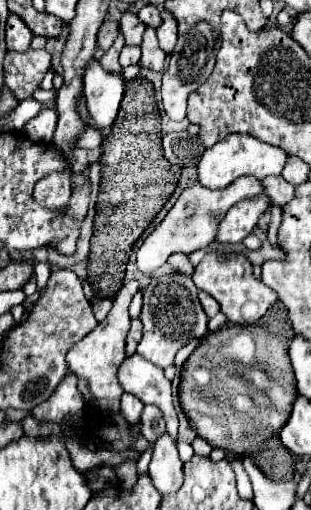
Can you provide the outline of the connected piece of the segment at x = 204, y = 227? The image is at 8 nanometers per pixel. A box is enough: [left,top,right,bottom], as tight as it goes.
[138,177,266,273]

